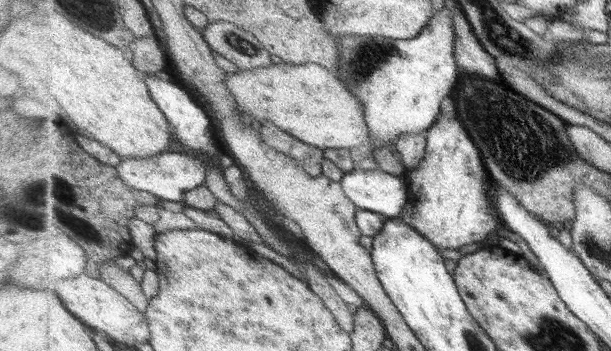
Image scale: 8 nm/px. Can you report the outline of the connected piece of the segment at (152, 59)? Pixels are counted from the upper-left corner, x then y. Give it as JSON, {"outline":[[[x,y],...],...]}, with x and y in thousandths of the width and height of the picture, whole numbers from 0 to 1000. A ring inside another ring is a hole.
{"outline":[[[255,103],[223,108],[218,123],[218,182],[231,214],[254,211],[273,197],[275,168]]]}

